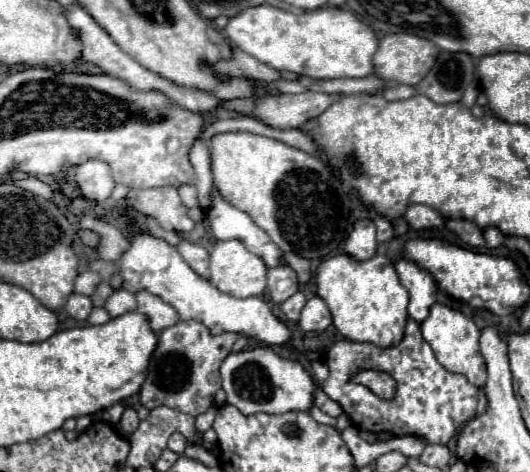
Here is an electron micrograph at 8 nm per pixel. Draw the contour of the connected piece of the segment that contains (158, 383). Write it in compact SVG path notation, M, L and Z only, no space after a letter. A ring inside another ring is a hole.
M180 321L164 329L150 359L148 377L140 389L140 403L146 409L166 405L194 417L204 413L214 403L214 395L220 389L220 363L228 357L236 339L236 333L212 335L200 321Z

